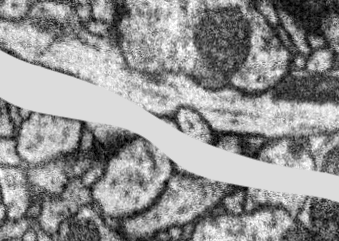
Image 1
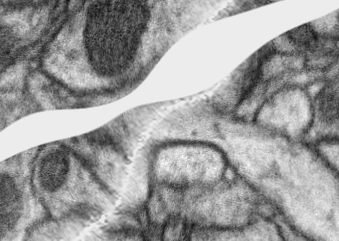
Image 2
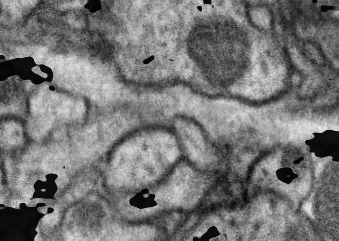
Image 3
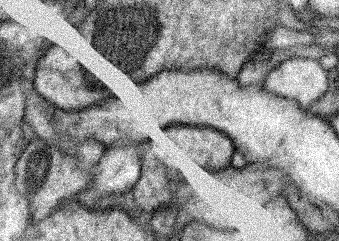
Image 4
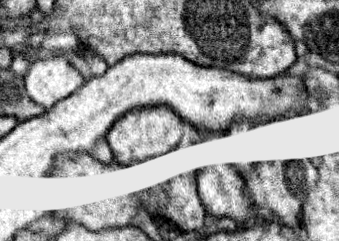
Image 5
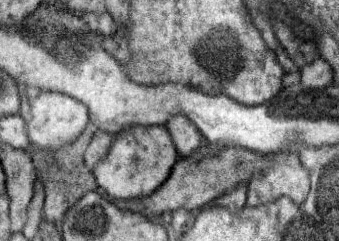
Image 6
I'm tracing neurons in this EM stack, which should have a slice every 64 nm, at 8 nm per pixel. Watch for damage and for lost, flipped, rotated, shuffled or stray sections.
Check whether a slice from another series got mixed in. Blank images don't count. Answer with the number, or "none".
none

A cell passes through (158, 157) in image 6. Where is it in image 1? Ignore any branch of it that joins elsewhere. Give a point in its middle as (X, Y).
(136, 177)

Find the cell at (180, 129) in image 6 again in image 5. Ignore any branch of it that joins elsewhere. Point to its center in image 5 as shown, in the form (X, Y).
(221, 189)

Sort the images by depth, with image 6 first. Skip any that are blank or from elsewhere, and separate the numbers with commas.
6, 1, 3, 2, 4, 5

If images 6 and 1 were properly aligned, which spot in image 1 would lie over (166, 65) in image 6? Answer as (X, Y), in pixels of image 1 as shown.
(170, 54)

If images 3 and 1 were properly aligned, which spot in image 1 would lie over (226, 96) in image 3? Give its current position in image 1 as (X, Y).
(229, 88)

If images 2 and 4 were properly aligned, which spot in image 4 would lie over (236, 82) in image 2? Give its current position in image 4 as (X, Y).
(239, 44)

